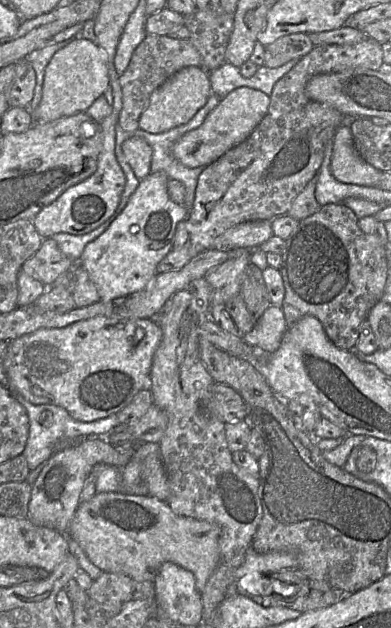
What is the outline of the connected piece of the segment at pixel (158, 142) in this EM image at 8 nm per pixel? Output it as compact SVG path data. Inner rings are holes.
M211 93L211 95L208 98L207 103L198 110L198 112L189 120L187 123L180 125L178 127L175 127L173 129L170 129L168 131L159 133L159 134L153 134L146 132L144 130L138 129L135 131L127 132L123 130L118 124L116 124L115 130L116 130L116 146L119 146L121 156L124 160L124 162L127 164L128 162L125 159L125 156L122 151L122 144L123 142L131 137L137 136L142 139L144 139L152 148L152 159L151 159L151 173L154 172L165 172L169 179L172 180L179 180L180 182L183 183L186 189L186 194L185 194L185 202L184 206L187 208L188 212L190 208L192 207L194 203L194 197L195 197L195 191L196 191L196 186L198 182L198 177L200 173L202 172L204 167L196 167L196 168L189 168L178 162L171 153L171 148L173 144L184 134L187 132L190 132L198 127L200 127L203 122L205 121L206 117L208 114L216 108L216 106L219 104L223 98L219 98L218 96L214 95Z

